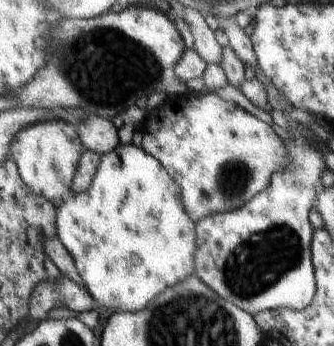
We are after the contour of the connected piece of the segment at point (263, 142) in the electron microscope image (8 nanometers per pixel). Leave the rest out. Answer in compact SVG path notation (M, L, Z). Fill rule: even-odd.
M190 91L186 95L168 97L147 115L139 130L142 133L140 147L155 157L173 179L173 183L177 183L185 213L194 223L205 215L239 209L269 186L273 173L283 171L289 165L283 140L269 124L247 113L234 102L221 99L215 92L201 95Z

